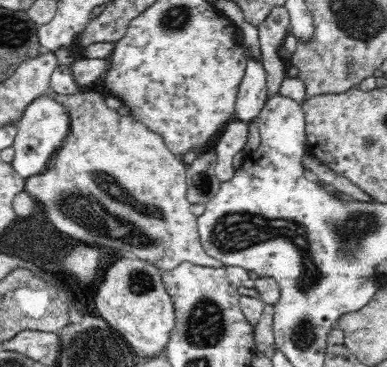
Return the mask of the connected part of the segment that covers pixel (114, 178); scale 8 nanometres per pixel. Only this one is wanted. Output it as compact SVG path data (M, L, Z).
M78 90L72 95L59 95L55 92L50 92L50 95L68 110L71 130L67 140L65 140L65 144L52 156L48 167L41 174L26 179L24 190L40 202L45 214L47 214L47 218L57 226L57 230L61 230L61 232L69 234L71 238L81 240L83 243L97 244L103 247L109 246L109 248L118 248L122 252L131 252L138 259L147 261L165 272L177 268L181 263L191 263L197 266L210 266L213 268L225 266L220 260L209 256L205 252L203 243L200 241L198 224L196 223L197 216L191 213L189 209L191 203L186 199L188 167L179 157L175 157L171 153L159 134L148 130L145 125L137 123L129 115L121 116L115 109L112 110L107 107L105 98L99 92Z

